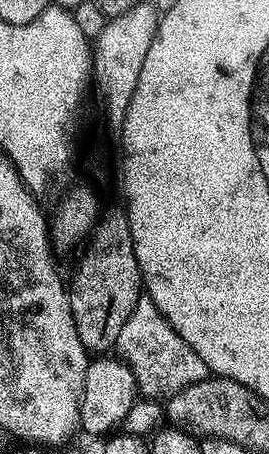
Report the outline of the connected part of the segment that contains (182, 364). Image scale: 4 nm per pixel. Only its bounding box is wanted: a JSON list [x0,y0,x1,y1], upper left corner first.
[115,297,211,400]

